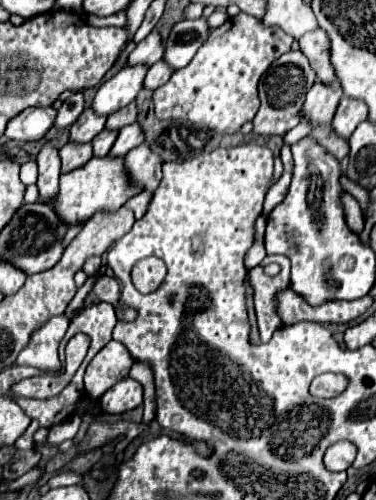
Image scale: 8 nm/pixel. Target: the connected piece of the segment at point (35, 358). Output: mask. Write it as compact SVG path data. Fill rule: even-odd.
M55 316L51 318L45 326L41 326L27 348L17 358L17 364L23 366L35 366L43 372L55 372L61 368L59 356L57 356L57 346L61 338L65 336L69 326L69 320L65 316Z

